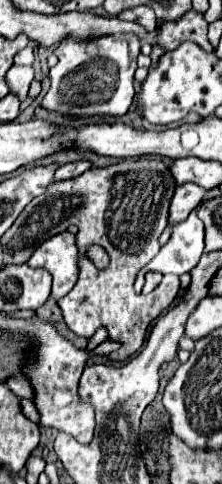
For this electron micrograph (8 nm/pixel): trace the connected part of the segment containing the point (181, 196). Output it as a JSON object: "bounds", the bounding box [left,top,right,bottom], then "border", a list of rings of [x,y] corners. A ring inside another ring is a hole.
{"bounds":[169,184,205,226],"border":[[[183,184],[175,188],[175,194],[171,198],[171,206],[169,206],[169,226],[175,226],[177,222],[183,222],[189,212],[193,208],[197,208],[197,204],[203,200],[205,190],[195,186],[195,184]]]}

